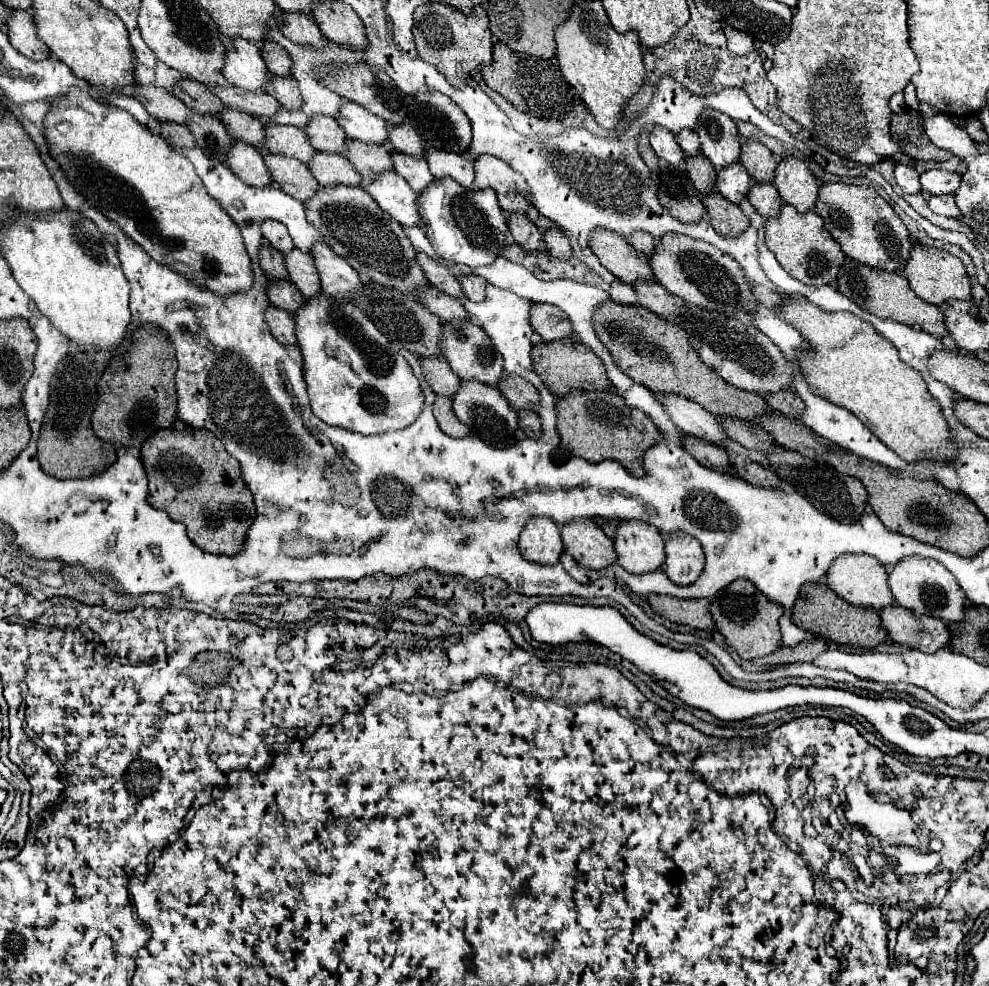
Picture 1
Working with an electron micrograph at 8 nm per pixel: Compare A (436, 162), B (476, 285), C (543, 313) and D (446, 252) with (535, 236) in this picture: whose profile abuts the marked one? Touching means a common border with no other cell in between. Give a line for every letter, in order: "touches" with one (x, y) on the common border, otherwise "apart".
A: apart
B: apart
C: apart
D: touches (508, 228)

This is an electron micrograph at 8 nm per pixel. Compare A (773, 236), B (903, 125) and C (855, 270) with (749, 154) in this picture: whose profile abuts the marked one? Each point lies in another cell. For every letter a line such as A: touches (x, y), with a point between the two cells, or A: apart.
A: apart
B: apart
C: apart

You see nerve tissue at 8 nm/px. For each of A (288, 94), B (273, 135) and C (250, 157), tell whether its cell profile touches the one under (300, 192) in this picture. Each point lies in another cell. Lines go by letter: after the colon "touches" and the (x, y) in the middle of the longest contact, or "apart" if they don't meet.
A: apart
B: touches (286, 156)
C: touches (267, 166)

